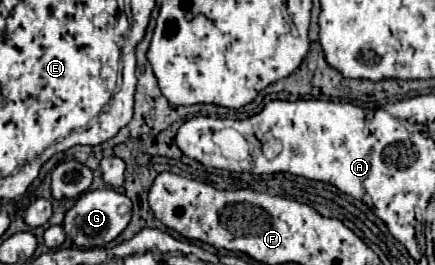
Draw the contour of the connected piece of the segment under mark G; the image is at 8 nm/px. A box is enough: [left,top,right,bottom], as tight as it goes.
[63,189,131,247]

